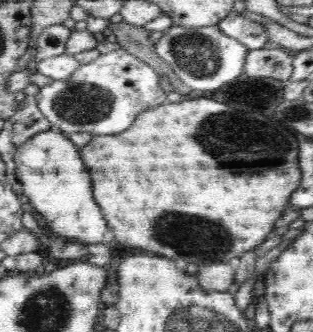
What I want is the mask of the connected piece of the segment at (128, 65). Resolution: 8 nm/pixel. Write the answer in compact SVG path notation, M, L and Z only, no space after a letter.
M121 48L81 64L69 79L53 80L35 96L43 117L65 134L117 135L129 129L141 111L165 103L167 93L159 86L159 76L148 63Z

